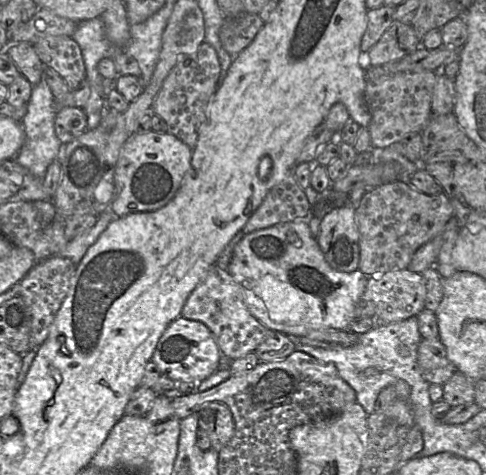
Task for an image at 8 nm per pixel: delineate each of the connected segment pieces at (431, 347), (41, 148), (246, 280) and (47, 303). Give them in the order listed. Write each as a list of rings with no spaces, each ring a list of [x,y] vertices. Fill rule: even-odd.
[[[423,338],[418,346],[417,360],[420,373],[429,384],[442,386],[456,371],[439,338]]]
[[[43,78],[38,84],[33,86],[31,97],[27,103],[27,112],[21,120],[25,132],[25,143],[15,157],[15,160],[23,167],[27,168],[33,175],[43,178],[49,165],[59,161],[59,150],[61,142],[55,133],[55,116],[58,105],[52,91]]]
[[[305,221],[279,223],[244,235],[234,248],[229,273],[240,285],[247,309],[259,322],[272,331],[295,336],[306,336],[317,329],[349,330],[356,319],[355,306],[362,298],[368,281],[368,276],[359,269],[340,272],[332,268]],[[291,230],[301,239],[300,247],[288,241],[287,234]]]
[[[53,255],[37,261],[16,284],[17,296],[22,297],[31,312],[30,350],[39,347],[47,338],[50,325],[69,291],[76,266],[69,258]]]

